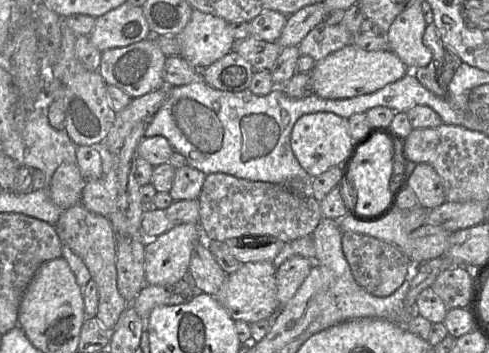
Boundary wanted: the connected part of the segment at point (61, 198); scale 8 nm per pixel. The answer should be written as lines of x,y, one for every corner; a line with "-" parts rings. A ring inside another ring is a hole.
63,163
53,173
49,186
52,201
62,210
81,202
86,179
77,163

